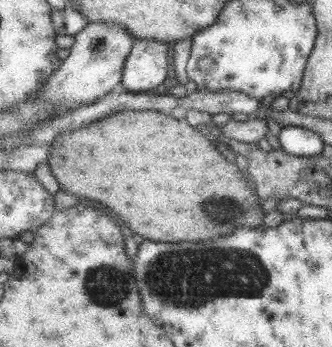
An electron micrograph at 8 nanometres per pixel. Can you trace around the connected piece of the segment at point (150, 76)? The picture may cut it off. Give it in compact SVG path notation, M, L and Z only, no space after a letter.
M136 38L125 57L120 83L126 92L156 92L167 71L168 43Z

